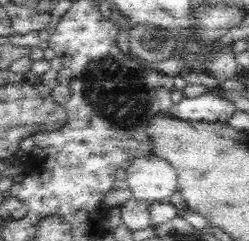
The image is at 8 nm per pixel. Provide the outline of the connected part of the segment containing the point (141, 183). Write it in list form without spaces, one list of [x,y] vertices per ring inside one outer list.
[[[153,154],[133,158],[126,175],[135,200],[161,203],[176,191],[176,170],[166,160]]]

